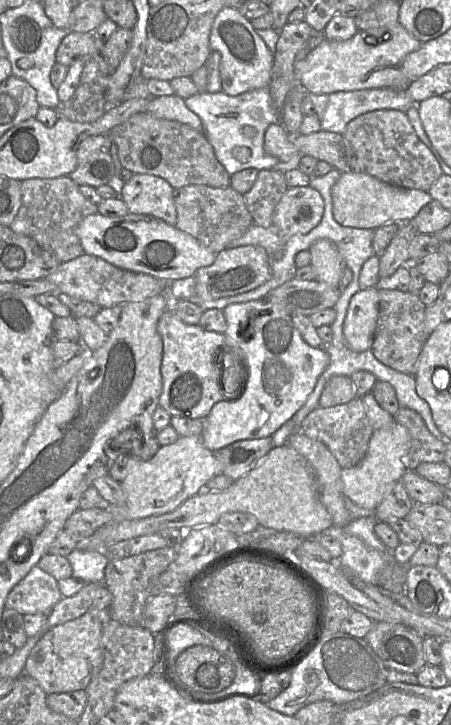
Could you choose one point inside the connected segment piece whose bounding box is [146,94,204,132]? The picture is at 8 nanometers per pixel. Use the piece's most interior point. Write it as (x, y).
(172, 107)

